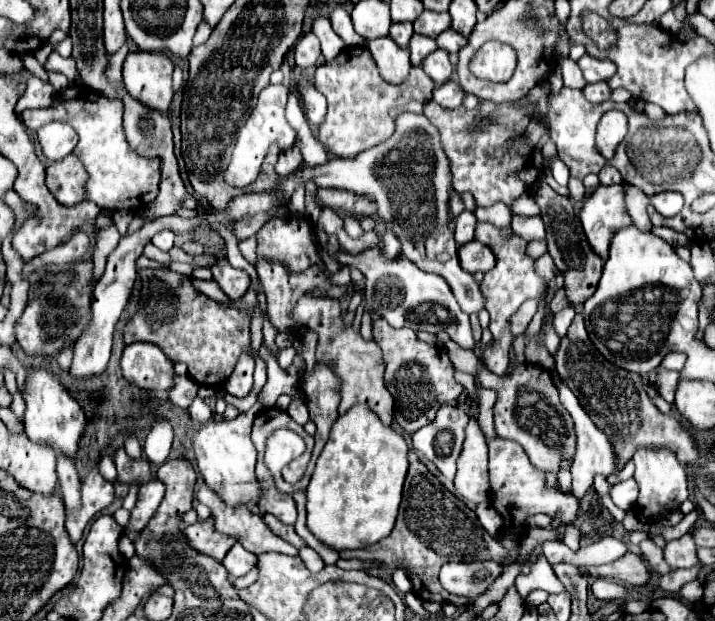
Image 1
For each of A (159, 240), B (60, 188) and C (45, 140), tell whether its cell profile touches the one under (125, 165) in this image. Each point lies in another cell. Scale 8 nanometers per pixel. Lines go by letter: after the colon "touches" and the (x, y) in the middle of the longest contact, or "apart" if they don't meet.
A: apart
B: touches (85, 170)
C: touches (67, 124)

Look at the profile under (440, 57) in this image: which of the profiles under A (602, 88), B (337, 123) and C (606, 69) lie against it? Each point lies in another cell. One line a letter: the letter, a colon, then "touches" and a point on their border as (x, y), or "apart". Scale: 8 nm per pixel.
A: apart
B: touches (427, 75)
C: apart

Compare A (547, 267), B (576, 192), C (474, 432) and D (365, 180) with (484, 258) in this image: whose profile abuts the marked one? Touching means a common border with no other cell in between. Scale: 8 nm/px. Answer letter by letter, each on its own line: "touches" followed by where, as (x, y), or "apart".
A: apart
B: apart
C: apart
D: touches (460, 264)

